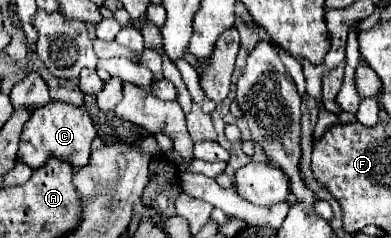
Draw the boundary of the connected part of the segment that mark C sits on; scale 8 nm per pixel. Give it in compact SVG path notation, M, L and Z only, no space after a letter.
M50 101L44 107L38 107L28 123L24 125L24 131L20 135L20 149L16 159L24 165L28 165L30 169L38 169L46 163L46 159L56 157L62 159L64 163L70 163L74 169L80 169L84 165L88 165L88 157L90 157L90 145L96 137L96 129L92 125L90 115L80 109L74 107L70 103L60 103L60 101Z

